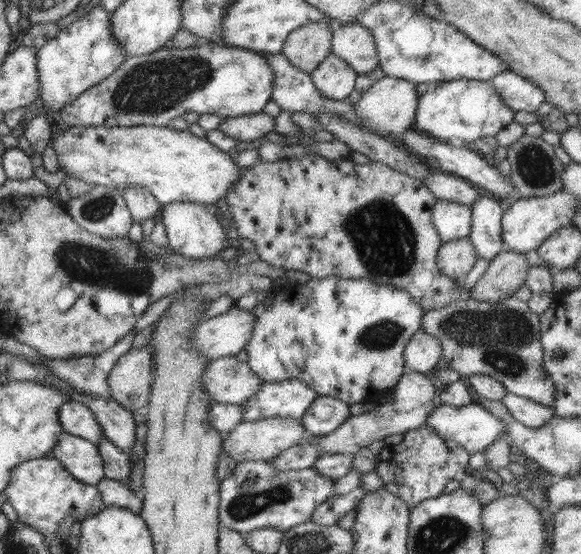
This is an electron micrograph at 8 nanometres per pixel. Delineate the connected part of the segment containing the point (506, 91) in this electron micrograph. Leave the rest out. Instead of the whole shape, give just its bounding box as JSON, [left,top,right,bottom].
[491,70,545,113]

